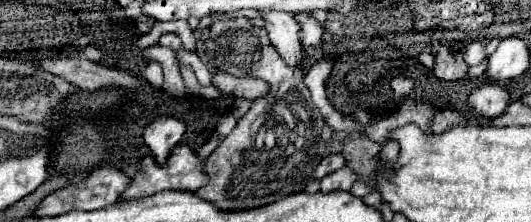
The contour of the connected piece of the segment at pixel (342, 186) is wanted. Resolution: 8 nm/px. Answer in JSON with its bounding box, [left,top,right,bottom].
[321,168,357,192]

